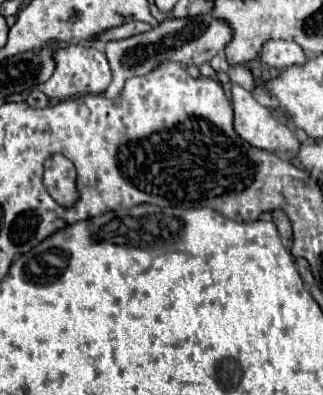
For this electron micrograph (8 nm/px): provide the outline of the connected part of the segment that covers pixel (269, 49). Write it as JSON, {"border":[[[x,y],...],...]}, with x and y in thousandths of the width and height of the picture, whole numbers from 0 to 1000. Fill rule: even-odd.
{"border":[[[830,101],[811,116],[811,157],[842,172],[898,172],[910,162],[941,162],[941,127],[904,101]]]}

